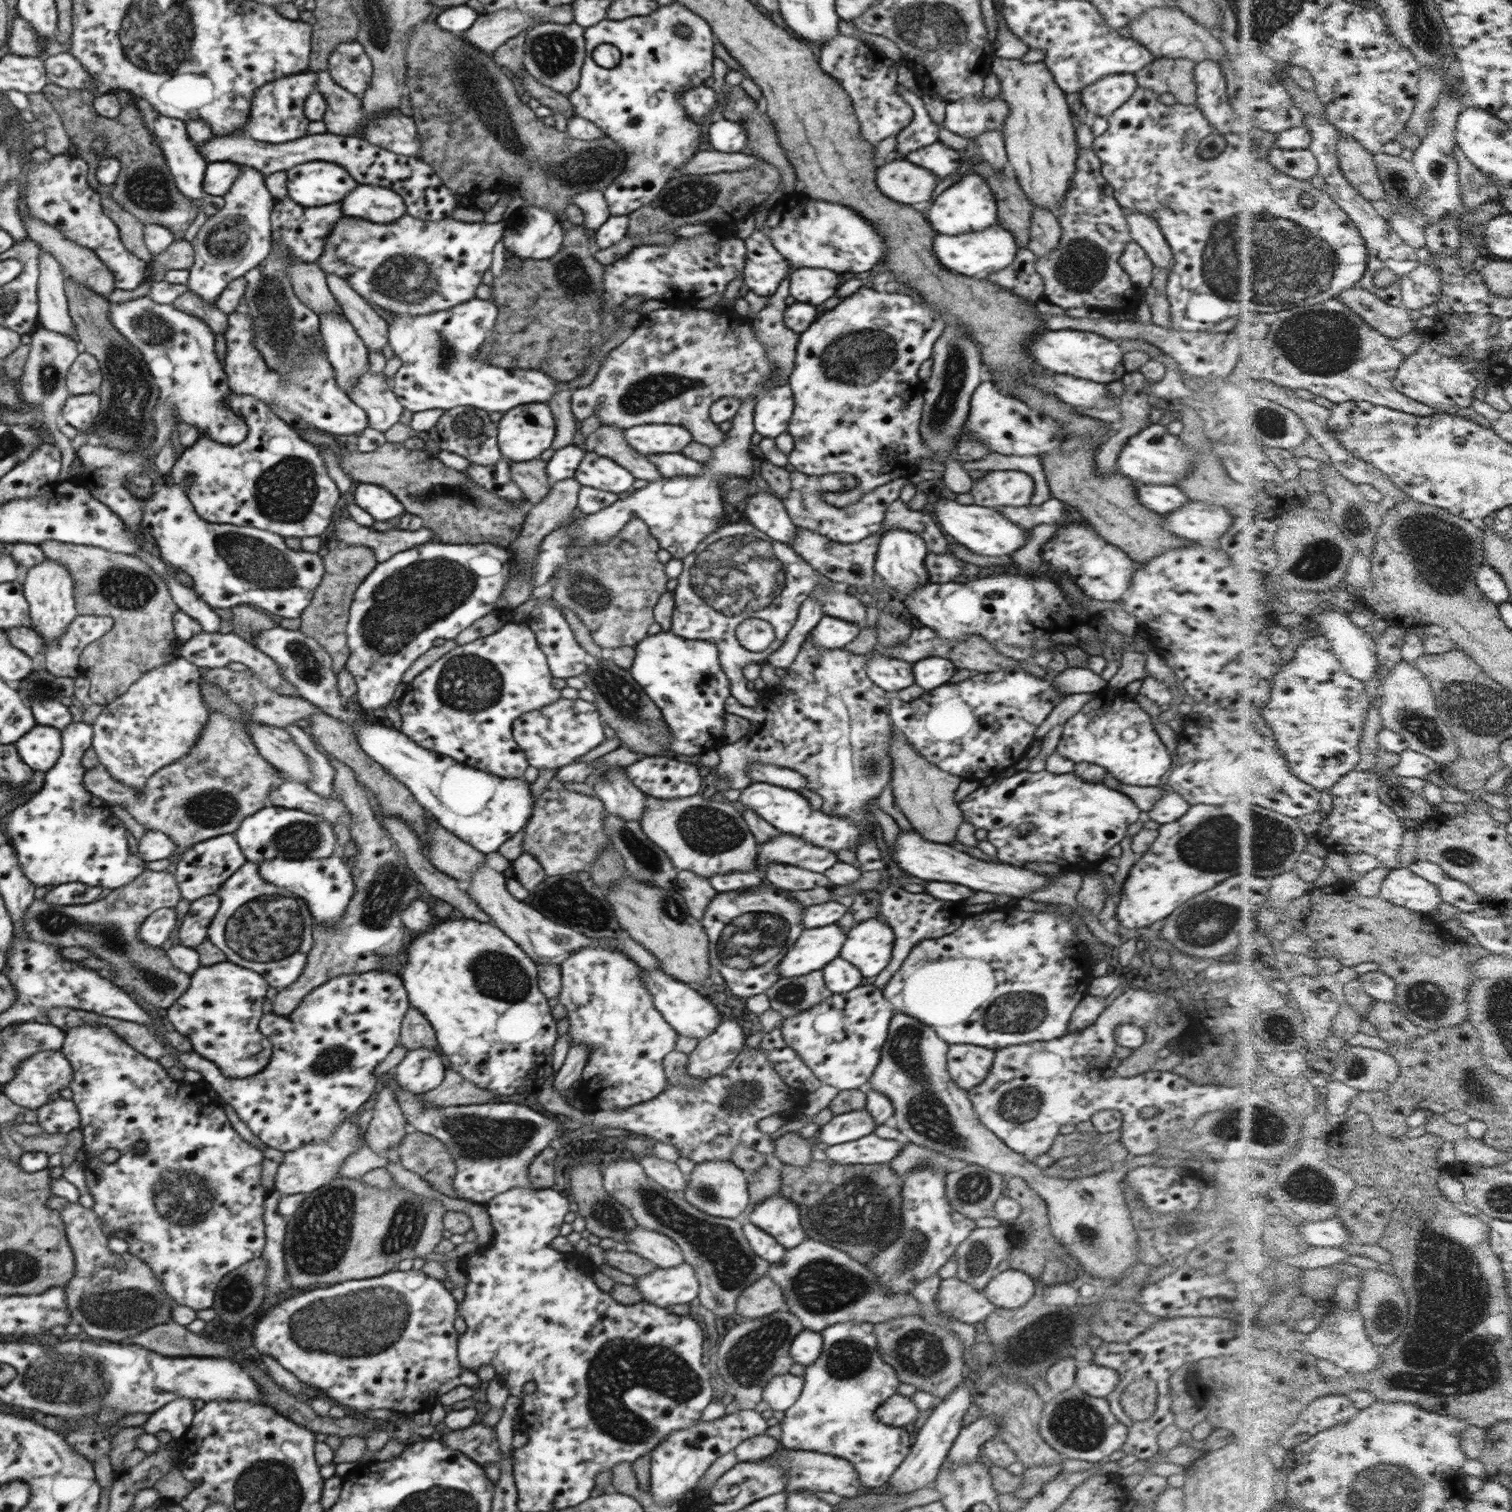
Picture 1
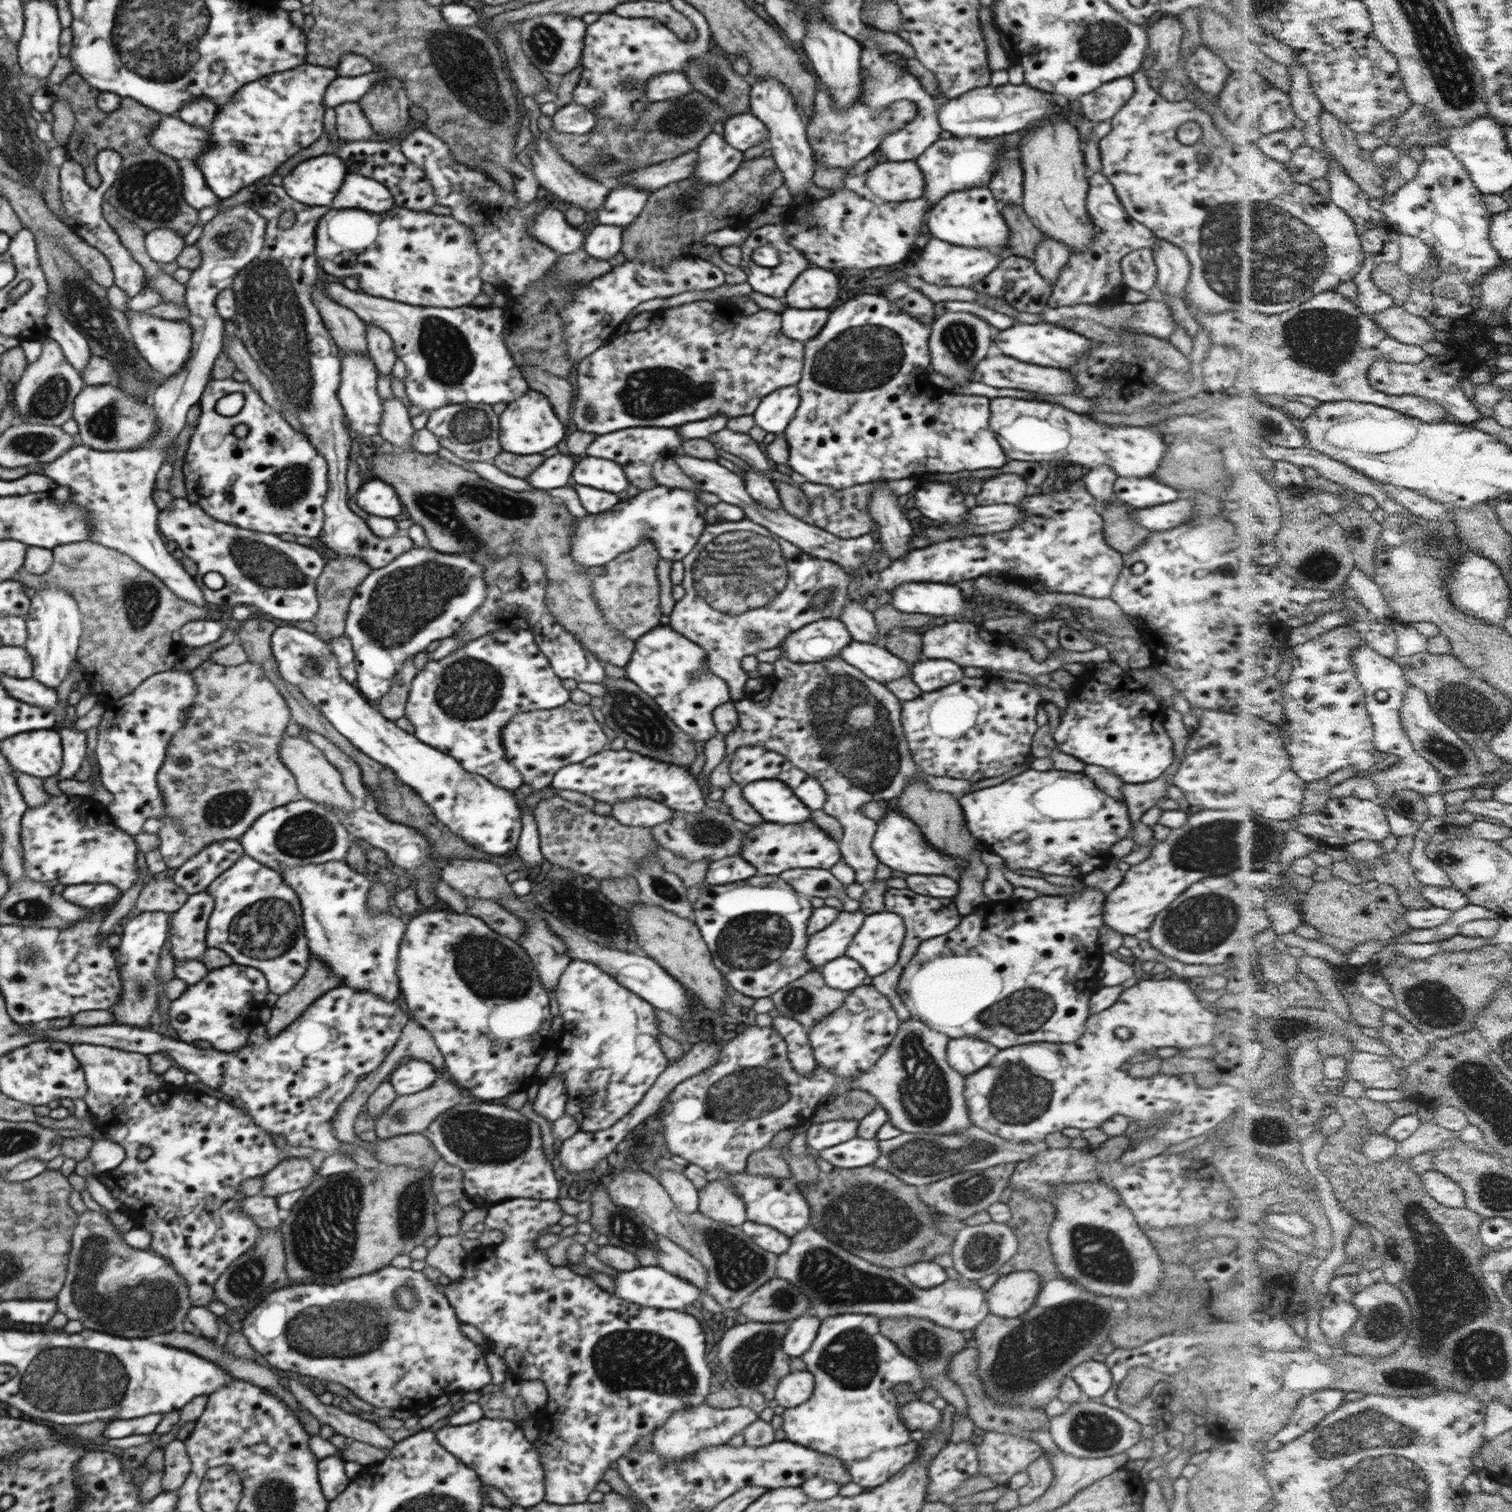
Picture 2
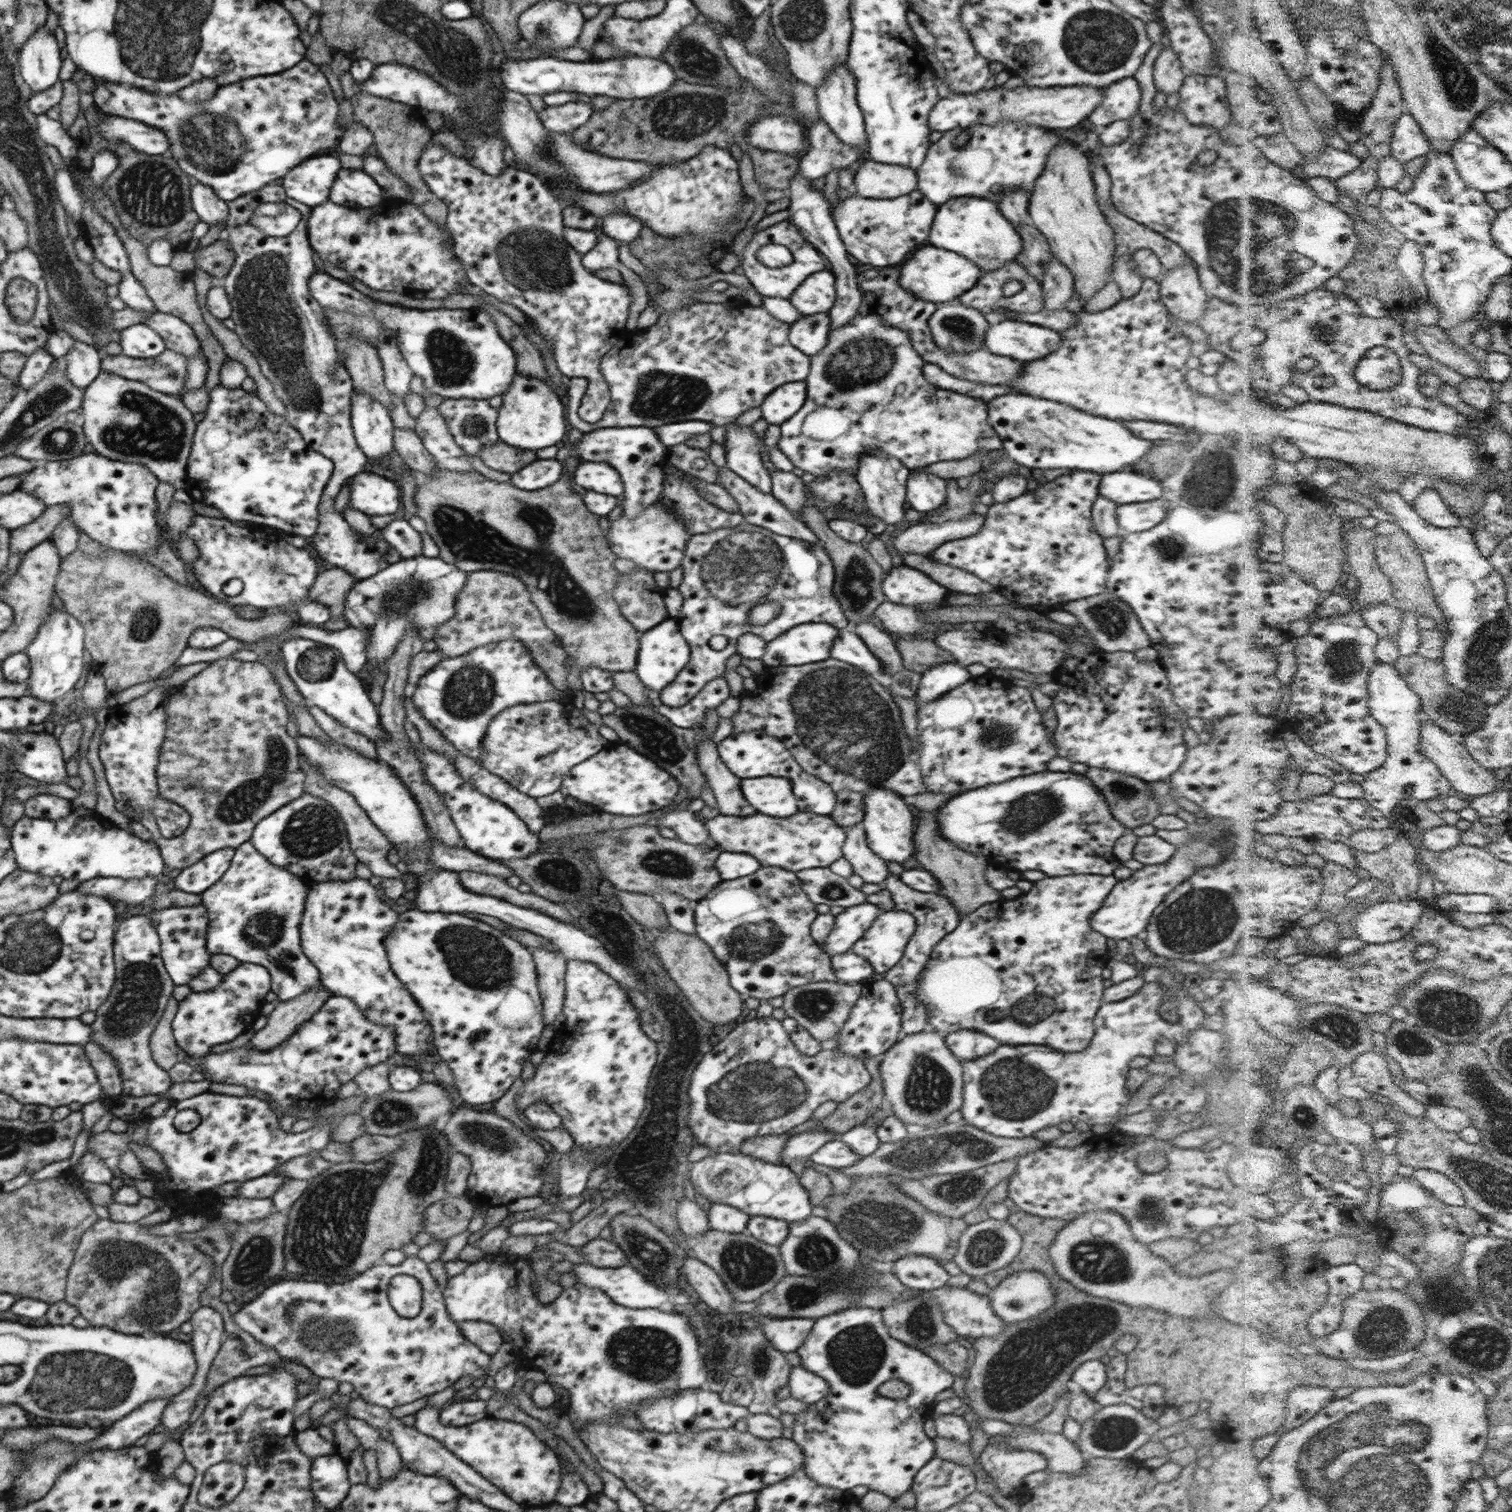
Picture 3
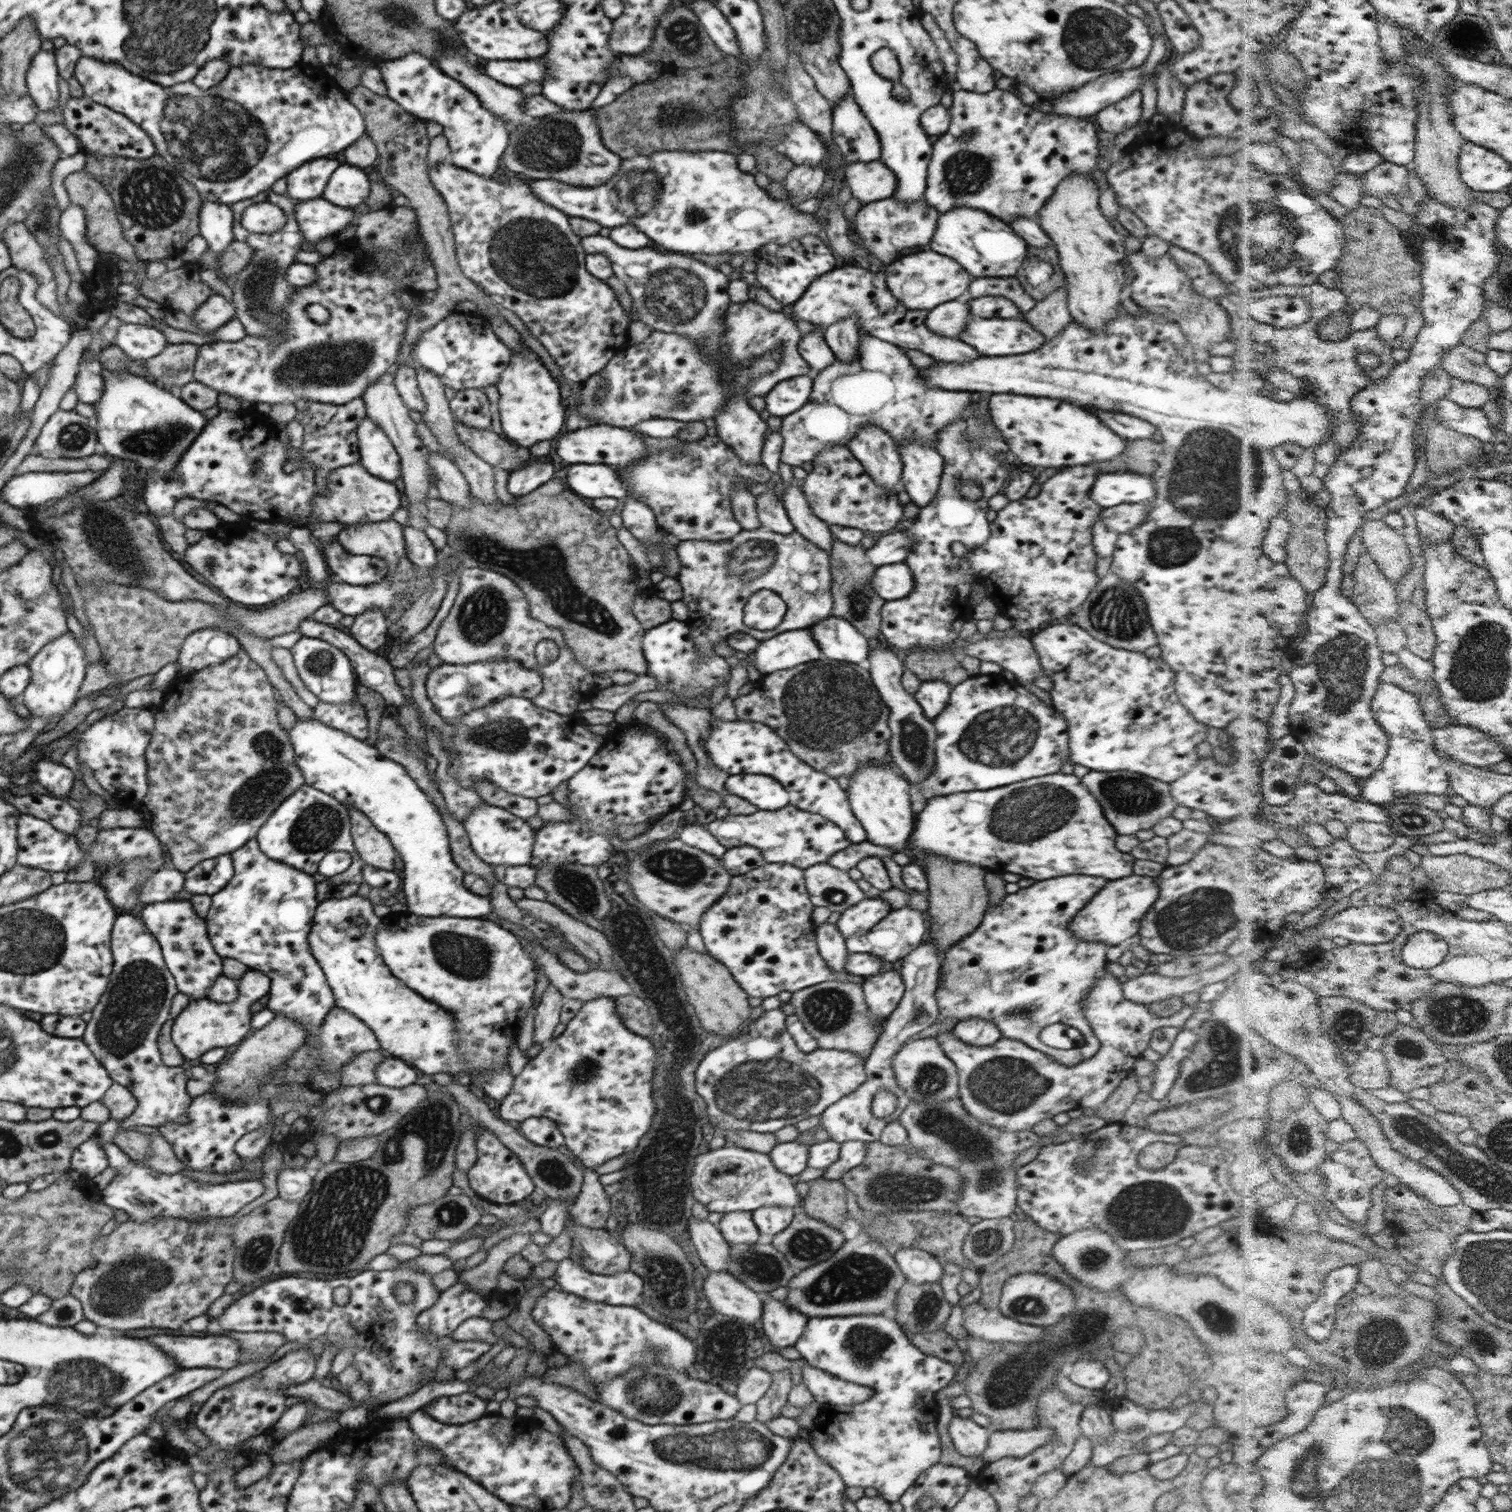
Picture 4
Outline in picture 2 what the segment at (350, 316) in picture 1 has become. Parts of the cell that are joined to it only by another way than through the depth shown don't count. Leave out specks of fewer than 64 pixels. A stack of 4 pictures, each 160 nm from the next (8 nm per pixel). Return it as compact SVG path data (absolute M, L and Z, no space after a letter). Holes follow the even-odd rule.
M365 324L369 356L375 362L377 371L393 376L393 366L397 358L391 336L379 326Z

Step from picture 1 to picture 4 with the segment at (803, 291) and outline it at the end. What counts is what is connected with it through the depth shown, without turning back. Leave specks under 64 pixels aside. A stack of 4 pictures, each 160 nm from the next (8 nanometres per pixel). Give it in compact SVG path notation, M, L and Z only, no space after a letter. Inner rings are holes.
M856 263L838 266L811 282L802 298L793 304L794 314L806 322L811 322L814 326L824 327L842 321L847 316L856 315L859 318L860 332L868 333L900 348L920 350L937 362L962 364L962 362L970 362L972 358L980 358L980 354L972 346L932 332L925 325L929 310L910 311L901 305L887 287L884 269L878 271L878 274L872 274L866 268L856 268L854 264Z

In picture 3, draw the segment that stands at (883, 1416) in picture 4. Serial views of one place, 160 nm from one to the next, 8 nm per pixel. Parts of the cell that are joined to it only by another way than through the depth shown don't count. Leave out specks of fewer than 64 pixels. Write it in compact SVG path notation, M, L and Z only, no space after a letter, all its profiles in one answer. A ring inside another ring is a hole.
M854 1306L830 1314L830 1316L818 1318L818 1320L815 1320L814 1326L810 1334L808 1334L807 1339L804 1341L804 1344L800 1346L796 1352L800 1355L802 1367L821 1376L829 1384L829 1391L826 1396L823 1396L818 1402L810 1403L806 1409L799 1414L795 1414L794 1426L788 1431L789 1437L796 1442L797 1445L800 1445L800 1448L804 1451L803 1464L804 1469L808 1472L808 1477L820 1486L826 1486L836 1489L837 1491L848 1492L848 1490L856 1486L866 1486L870 1491L884 1494L891 1500L896 1500L901 1497L912 1487L916 1474L926 1466L932 1458L936 1457L934 1441L924 1433L924 1422L928 1419L929 1410L936 1401L936 1394L951 1388L955 1376L938 1365L938 1360L934 1354L922 1352L921 1349L912 1348L892 1338L888 1327L884 1324L881 1311L874 1310L873 1308L856 1308ZM892 1379L902 1380L902 1382L906 1382L906 1384L910 1386L911 1391L908 1398L896 1400L894 1398L884 1398L884 1396L880 1396L878 1390L880 1384Z

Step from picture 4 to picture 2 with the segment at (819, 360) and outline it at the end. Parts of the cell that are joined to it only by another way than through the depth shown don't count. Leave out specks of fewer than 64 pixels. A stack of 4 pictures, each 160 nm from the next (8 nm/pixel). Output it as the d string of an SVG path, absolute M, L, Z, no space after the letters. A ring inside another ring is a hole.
M788 306L781 312L781 327L788 338L808 342L814 338L828 320L829 309L797 309Z

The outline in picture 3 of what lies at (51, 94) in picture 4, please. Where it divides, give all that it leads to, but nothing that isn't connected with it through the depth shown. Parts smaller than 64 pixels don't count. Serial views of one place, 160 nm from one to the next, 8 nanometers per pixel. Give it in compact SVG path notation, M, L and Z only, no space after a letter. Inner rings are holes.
M44 26L20 48L17 56L19 71L34 94L46 92L59 80L61 48L54 33Z

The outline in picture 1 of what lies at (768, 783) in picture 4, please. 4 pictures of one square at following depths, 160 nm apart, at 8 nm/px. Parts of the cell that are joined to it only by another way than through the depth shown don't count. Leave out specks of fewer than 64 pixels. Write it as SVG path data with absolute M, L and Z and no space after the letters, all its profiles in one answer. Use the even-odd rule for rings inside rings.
M756 782L742 790L739 801L747 809L759 814L764 821L769 822L779 832L799 836L814 846L827 848L836 854L846 848L854 850L859 842L861 828L854 821L846 817L829 815L821 809L814 810L808 799L798 791L770 785L766 782Z

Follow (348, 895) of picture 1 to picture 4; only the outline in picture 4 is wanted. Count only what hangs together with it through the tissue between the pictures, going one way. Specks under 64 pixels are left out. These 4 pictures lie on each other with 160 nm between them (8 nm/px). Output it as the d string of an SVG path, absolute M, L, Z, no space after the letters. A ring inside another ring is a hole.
M357 892L346 898L329 898L318 903L308 935L309 949L322 967L335 998L335 1007L364 1022L375 1034L380 1047L395 1058L428 1075L447 1072L467 1080L470 1074L472 1082L485 1094L498 1102L504 1100L515 1079L509 1065L503 1068L489 1066L483 1072L469 1070L466 1059L460 1055L460 1036L454 1017L438 1004L406 988L385 965L375 943L380 924L381 918L374 913L370 899Z

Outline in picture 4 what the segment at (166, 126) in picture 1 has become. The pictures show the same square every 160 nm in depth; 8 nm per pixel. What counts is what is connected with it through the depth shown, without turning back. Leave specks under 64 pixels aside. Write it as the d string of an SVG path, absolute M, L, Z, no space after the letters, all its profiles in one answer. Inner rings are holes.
M206 199L202 201L203 204L199 210L199 234L206 239L210 250L215 252L219 257L225 251L225 248L235 239L233 233L233 212L229 205L210 202Z

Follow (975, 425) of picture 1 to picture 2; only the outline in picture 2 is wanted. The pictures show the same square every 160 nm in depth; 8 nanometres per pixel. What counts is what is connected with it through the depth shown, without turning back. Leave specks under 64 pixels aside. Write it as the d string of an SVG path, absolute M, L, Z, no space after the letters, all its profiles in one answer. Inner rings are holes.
M995 397L990 399L989 409L990 428L1004 454L1012 460L1042 462L1062 459L1066 464L1079 463L1090 469L1108 464L1118 476L1146 478L1154 476L1160 463L1158 460L1162 460L1166 452L1163 434L1152 426L1115 425L1108 428L1086 418L1088 414L1075 413L1062 405L1036 399Z

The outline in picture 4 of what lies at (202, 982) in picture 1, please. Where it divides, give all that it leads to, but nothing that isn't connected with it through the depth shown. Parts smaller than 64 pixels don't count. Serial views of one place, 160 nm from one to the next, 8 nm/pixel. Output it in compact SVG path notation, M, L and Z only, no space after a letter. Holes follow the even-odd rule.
M249 968L238 981L238 989L238 998L234 1000L234 1003L220 1004L208 998L191 1000L188 1006L178 1014L171 1029L171 1038L184 1059L193 1061L194 1064L206 1052L214 1048L228 1049L240 1044L244 1038L248 1037L248 1032L252 1030L250 1007L260 998L269 995L271 980L264 972Z

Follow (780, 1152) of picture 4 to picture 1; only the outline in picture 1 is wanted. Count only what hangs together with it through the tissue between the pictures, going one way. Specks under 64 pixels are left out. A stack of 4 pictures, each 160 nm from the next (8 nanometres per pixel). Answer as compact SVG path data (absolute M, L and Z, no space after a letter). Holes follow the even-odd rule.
M865 1109L836 1115L832 1121L819 1128L814 1139L829 1146L850 1142L873 1134L877 1128L874 1118Z

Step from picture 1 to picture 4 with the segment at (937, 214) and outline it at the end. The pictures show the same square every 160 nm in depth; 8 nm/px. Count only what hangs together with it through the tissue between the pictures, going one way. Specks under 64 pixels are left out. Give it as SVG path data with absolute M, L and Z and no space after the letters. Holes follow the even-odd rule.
M958 207L942 213L927 248L953 258L967 270L972 278L1014 277L1028 260L1027 242L1008 224L999 218L970 207Z

